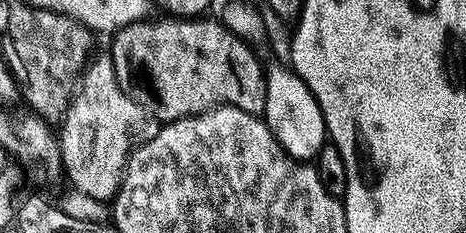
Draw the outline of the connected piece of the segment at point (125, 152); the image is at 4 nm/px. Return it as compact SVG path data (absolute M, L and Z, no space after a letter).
M103 53L101 56L98 54L92 58L88 64L87 70L80 79L76 96L61 125L61 130L59 133L60 155L63 161L64 176L69 179L72 190L88 194L95 200L108 204L119 194L132 152L136 147L143 147L156 138L157 133L161 130L161 124L159 119L146 107L133 101L131 96L121 89L112 57L109 53Z

